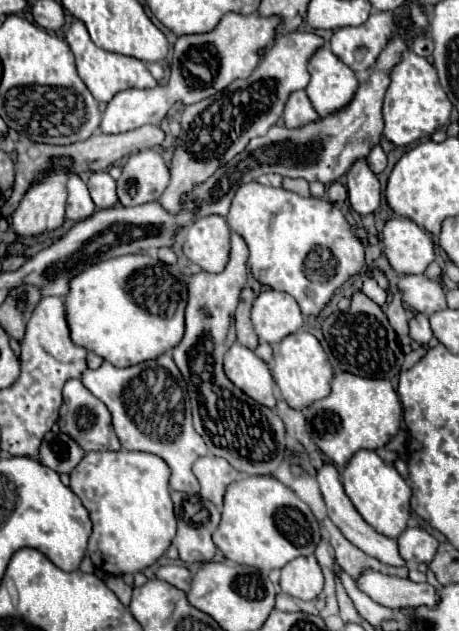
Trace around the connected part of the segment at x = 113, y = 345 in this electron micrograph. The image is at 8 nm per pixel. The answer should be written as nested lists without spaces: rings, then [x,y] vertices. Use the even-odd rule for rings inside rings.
[[[126,254],[96,262],[68,282],[66,322],[74,344],[98,354],[116,368],[154,360],[184,336],[186,276],[174,264],[148,254]]]

